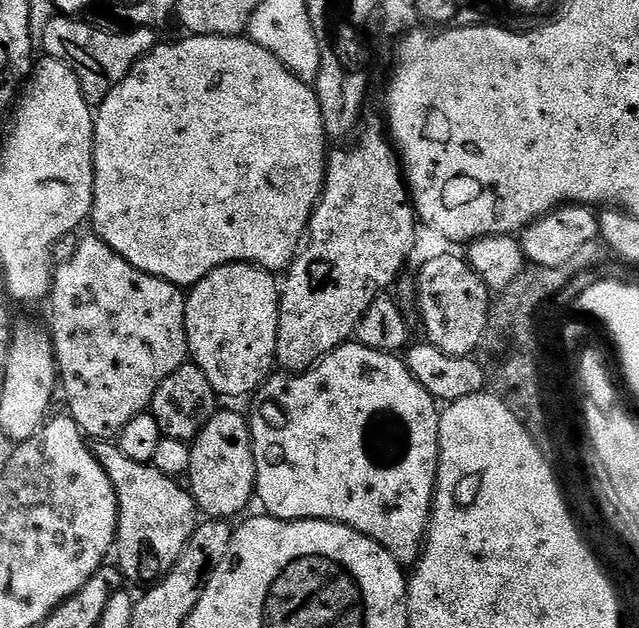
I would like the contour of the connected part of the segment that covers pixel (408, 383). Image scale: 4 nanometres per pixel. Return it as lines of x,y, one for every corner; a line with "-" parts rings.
349,342
334,349
320,363
306,372
296,375
269,375
255,393
256,405
250,412
252,429
252,449
256,463
255,499
267,515
275,520
332,520
336,524
345,524
348,528
358,530
374,542
378,542
396,558
401,566
415,565
422,552
422,545
428,535
428,522
432,518
432,501
436,494
436,475
440,465
440,413
436,401
423,386
410,374
407,363
399,355
391,352
370,350
359,342

